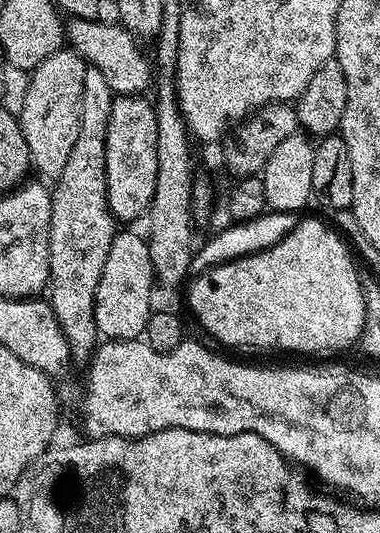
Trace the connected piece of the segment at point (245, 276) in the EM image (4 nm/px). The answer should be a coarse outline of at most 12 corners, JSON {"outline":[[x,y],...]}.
{"outline":[[329,223],[195,275],[224,346],[355,347],[358,262]]}

